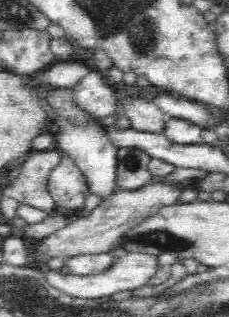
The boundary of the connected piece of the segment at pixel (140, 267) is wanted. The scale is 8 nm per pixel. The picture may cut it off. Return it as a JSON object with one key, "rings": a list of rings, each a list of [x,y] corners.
{"rings":[[[126,252],[126,254],[116,257],[114,263],[112,263],[108,269],[104,269],[102,273],[74,276],[65,272],[57,273],[54,270],[48,270],[44,274],[52,287],[59,289],[62,293],[70,297],[98,300],[100,297],[111,296],[114,295],[114,293],[120,293],[120,291],[132,291],[136,289],[136,287],[146,285],[147,281],[151,277],[154,277],[158,269],[158,264],[158,256],[156,255],[150,253]]]}

